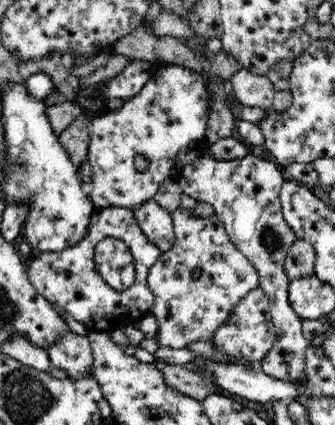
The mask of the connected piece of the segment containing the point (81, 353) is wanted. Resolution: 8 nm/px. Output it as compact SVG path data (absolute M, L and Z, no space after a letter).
M71 331L63 333L55 345L47 347L46 352L53 367L63 369L69 379L87 377L94 365L90 339Z

